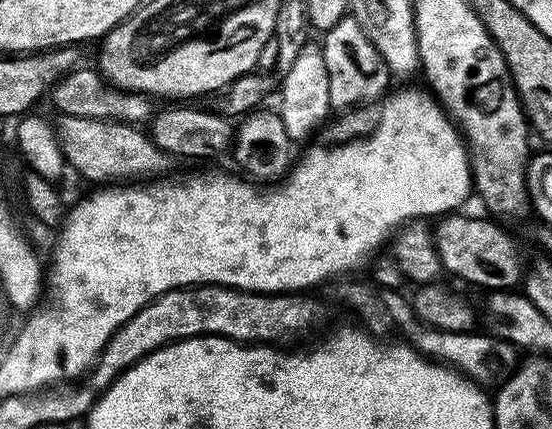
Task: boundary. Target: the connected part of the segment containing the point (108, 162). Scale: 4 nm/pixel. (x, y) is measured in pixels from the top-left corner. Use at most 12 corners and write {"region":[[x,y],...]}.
{"region":[[60,115],[65,164],[92,185],[152,181],[170,157],[139,126]]}

